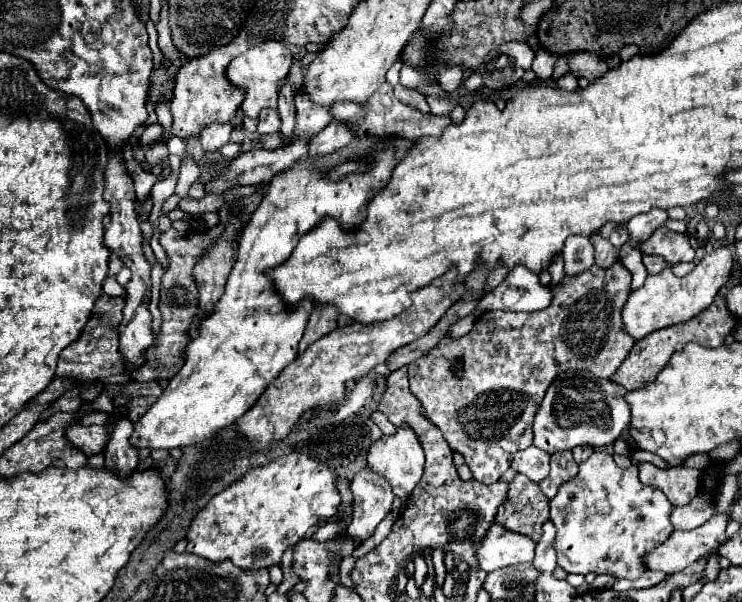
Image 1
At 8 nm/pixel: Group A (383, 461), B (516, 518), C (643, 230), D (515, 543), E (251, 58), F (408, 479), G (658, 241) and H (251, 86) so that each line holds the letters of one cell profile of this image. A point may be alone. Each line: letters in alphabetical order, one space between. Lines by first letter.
A F
B
C
D
E H
G

